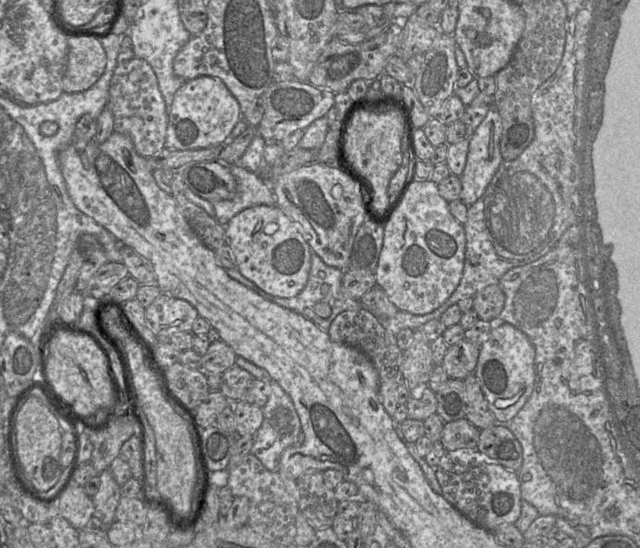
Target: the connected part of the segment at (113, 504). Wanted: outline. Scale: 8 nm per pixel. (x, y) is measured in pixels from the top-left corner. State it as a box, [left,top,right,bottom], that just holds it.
[88,469,123,530]

